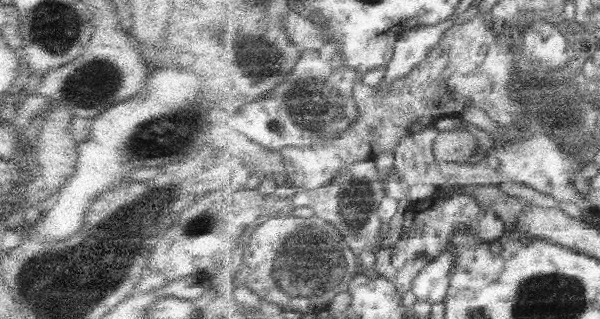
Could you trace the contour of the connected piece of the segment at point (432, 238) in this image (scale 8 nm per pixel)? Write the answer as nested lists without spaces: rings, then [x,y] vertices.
[[[456,194],[454,196],[448,196],[448,198],[429,197],[422,201],[411,202],[406,213],[405,221],[402,229],[401,239],[397,244],[391,246],[390,248],[378,250],[376,253],[377,259],[375,263],[375,271],[382,278],[390,278],[396,286],[398,286],[398,292],[403,296],[404,293],[410,293],[413,291],[414,280],[416,277],[422,273],[425,267],[436,261],[438,257],[442,256],[444,253],[450,251],[452,248],[452,236],[458,228],[470,228],[474,234],[482,237],[486,241],[496,241],[498,238],[504,236],[505,231],[508,231],[509,227],[498,214],[490,212],[487,207],[484,207],[476,197],[466,194]]]

